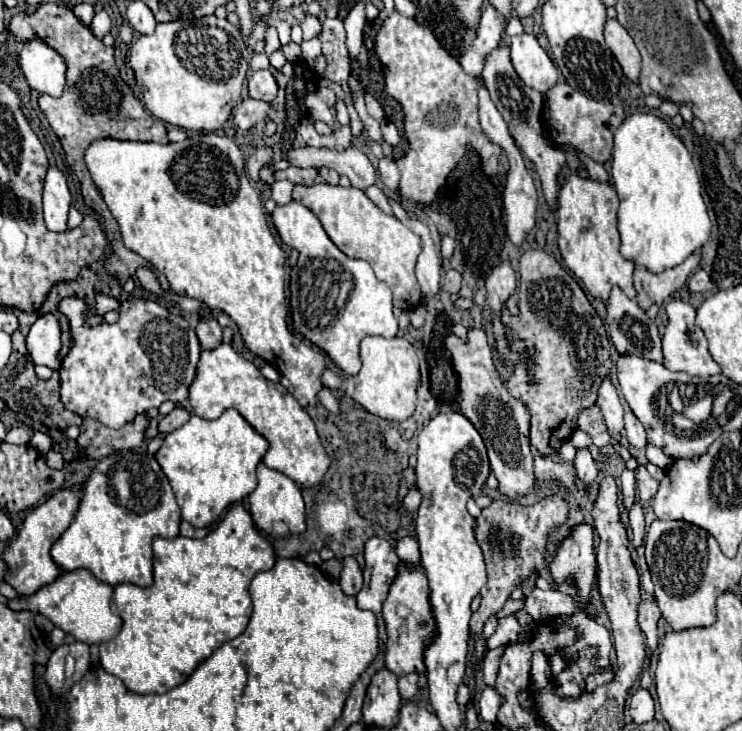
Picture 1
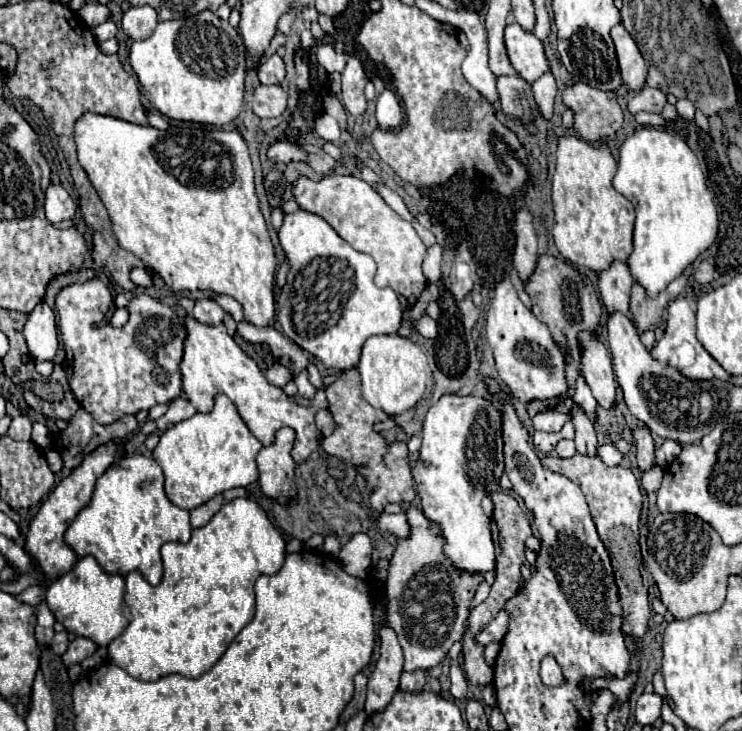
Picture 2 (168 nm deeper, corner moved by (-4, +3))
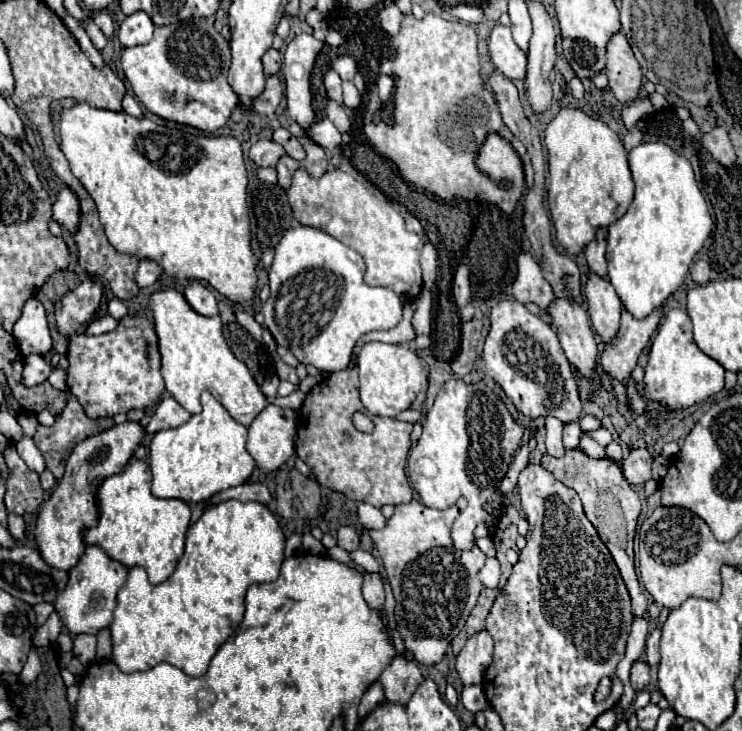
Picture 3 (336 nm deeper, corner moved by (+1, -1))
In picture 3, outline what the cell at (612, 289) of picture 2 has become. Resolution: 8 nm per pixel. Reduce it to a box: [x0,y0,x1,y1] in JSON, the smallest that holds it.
[585,231,609,281]

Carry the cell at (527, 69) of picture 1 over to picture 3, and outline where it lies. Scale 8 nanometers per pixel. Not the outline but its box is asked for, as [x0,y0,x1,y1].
[489,25,527,81]

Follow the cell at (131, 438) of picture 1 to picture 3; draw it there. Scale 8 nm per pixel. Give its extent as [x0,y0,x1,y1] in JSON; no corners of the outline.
[33,395,115,481]

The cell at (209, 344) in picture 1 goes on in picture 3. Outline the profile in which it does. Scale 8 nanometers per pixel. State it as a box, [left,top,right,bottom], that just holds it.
[185,281,219,317]

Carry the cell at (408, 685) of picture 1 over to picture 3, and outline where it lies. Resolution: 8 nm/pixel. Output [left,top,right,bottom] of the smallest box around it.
[381,655,423,703]

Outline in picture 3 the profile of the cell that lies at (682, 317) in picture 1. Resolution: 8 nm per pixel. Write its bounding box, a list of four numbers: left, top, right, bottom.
[645,309,725,409]

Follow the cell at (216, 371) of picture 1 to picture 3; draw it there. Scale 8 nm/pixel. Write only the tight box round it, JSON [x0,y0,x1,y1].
[151,289,269,427]

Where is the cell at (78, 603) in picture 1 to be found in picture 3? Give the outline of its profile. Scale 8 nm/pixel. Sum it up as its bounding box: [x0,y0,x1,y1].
[53,545,129,635]

